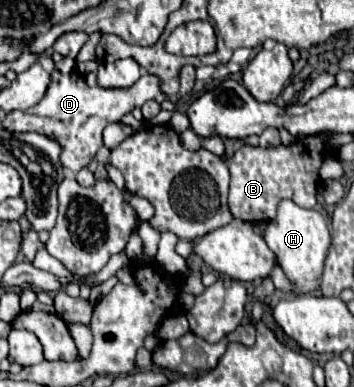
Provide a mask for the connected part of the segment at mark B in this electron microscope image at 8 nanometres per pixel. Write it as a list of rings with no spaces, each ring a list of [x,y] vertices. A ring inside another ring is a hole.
[[[306,136],[298,138],[292,146],[278,148],[260,148],[244,144],[234,152],[230,160],[230,194],[228,206],[234,218],[246,222],[262,222],[274,220],[276,208],[280,200],[292,200],[302,208],[316,206],[316,184],[318,184],[318,168],[322,164],[324,154],[324,136]]]

